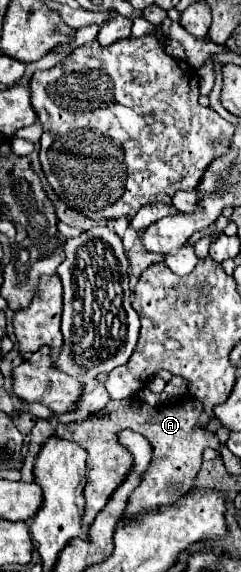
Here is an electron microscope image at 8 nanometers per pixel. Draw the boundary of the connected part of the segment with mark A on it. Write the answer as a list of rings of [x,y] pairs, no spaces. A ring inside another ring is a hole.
[[[188,392],[180,398],[184,402],[170,402],[160,406],[148,406],[136,398],[124,398],[124,400],[110,400],[108,406],[92,418],[86,418],[80,424],[58,424],[56,436],[64,440],[80,442],[84,450],[88,450],[86,460],[86,486],[84,486],[84,498],[86,498],[86,512],[82,518],[84,526],[90,526],[96,518],[96,514],[106,506],[108,498],[114,494],[114,490],[124,482],[128,472],[134,466],[132,454],[118,444],[118,432],[124,428],[130,430],[144,430],[144,438],[152,444],[152,460],[148,470],[142,474],[140,486],[132,492],[128,506],[122,514],[122,520],[136,516],[144,510],[160,508],[168,502],[176,502],[176,498],[184,492],[188,492],[194,486],[194,476],[200,470],[202,464],[202,452],[204,448],[220,448],[218,436],[206,430],[196,430],[196,418],[202,414],[200,402],[196,402]]]

